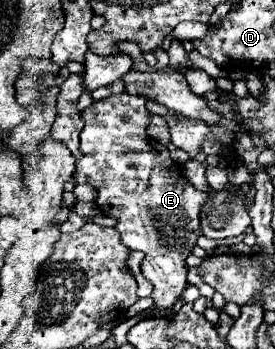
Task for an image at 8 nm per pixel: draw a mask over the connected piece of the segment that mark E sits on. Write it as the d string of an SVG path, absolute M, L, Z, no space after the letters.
M119 93L95 101L91 107L81 111L81 119L85 125L81 131L79 149L83 157L77 161L73 179L77 183L91 183L97 189L99 209L119 219L119 225L115 229L121 233L121 243L129 249L137 249L145 253L145 261L141 263L141 273L155 287L151 293L153 309L171 309L179 301L183 289L187 287L185 259L193 251L193 245L201 235L199 211L201 211L201 203L205 203L205 193L195 189L183 177L181 167L169 159L167 147L163 147L161 143L157 143L145 133L145 129L151 123L149 113L145 111L145 101L147 99L143 95Z

